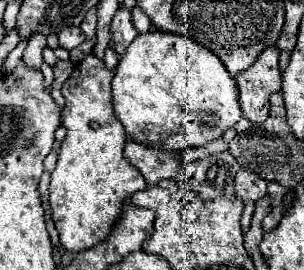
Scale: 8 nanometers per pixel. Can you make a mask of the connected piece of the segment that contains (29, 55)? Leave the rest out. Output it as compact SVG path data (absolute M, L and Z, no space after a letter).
M36 35L36 37L26 45L26 51L24 51L22 61L24 61L24 65L26 65L28 69L36 69L36 71L42 69L42 65L44 65L44 59L42 59L44 47L46 47L46 37L40 37L40 35Z

